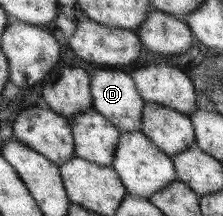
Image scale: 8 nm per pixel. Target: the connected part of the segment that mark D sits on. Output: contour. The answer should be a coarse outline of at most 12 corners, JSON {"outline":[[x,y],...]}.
{"outline":[[129,73],[89,77],[92,108],[121,133],[140,131]]}

